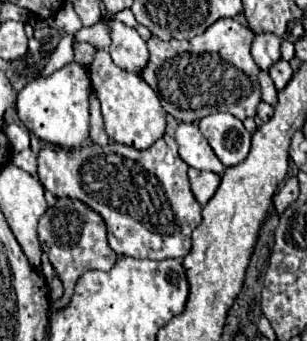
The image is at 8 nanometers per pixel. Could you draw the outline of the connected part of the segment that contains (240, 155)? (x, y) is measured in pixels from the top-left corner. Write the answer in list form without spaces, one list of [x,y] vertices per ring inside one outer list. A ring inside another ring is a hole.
[[[213,113],[199,121],[199,129],[225,167],[233,167],[247,157],[251,133],[237,117],[229,113]]]

